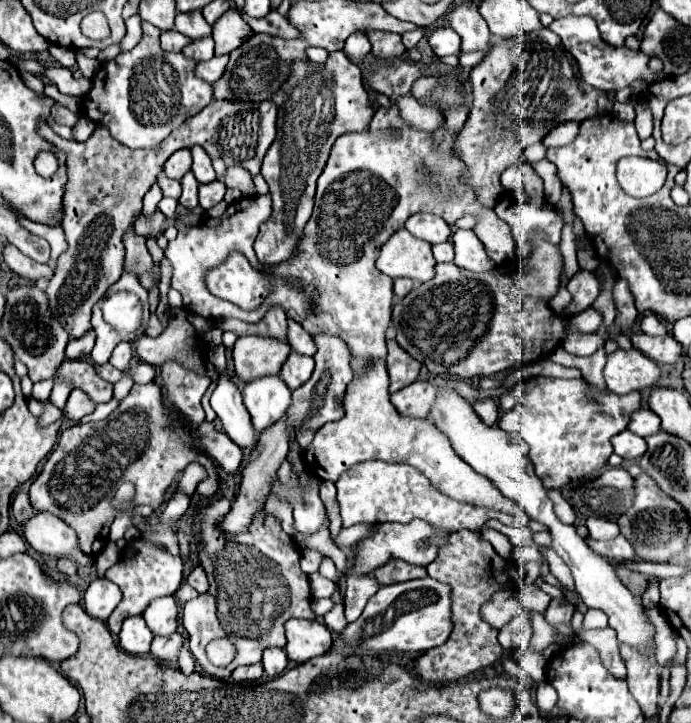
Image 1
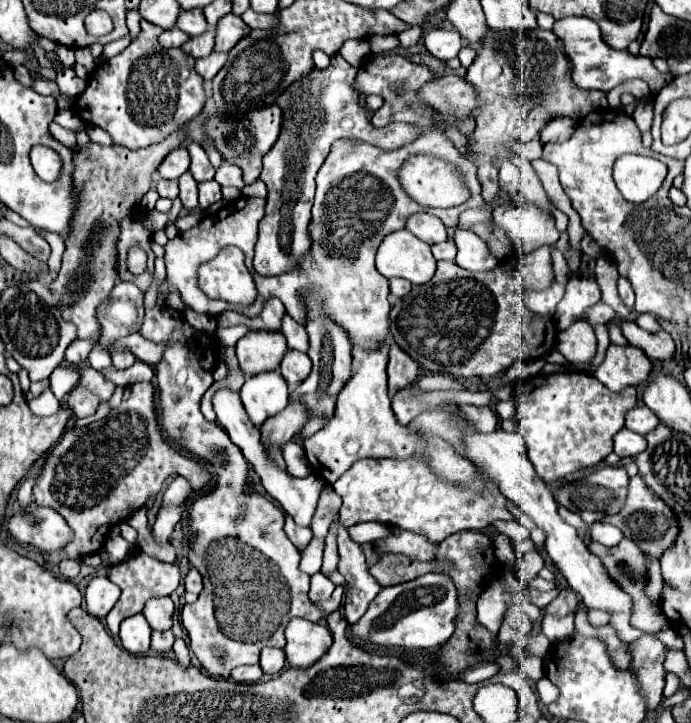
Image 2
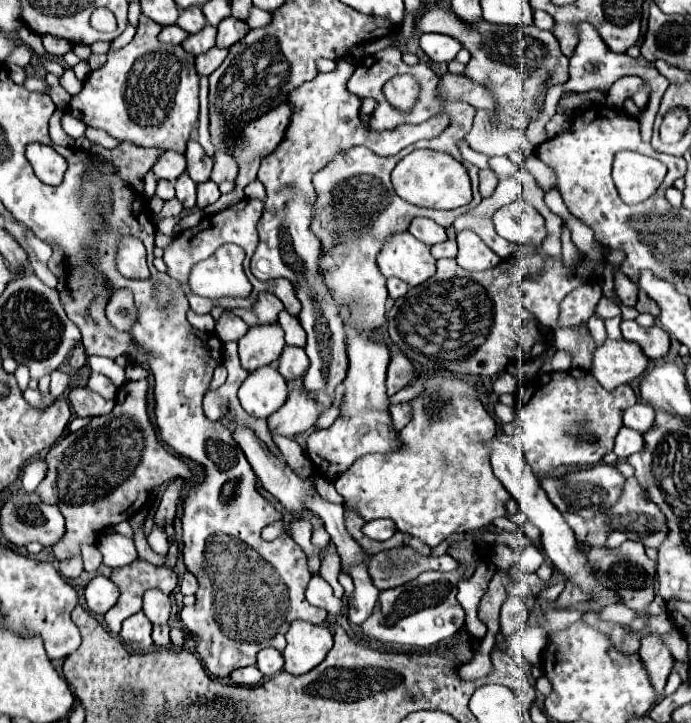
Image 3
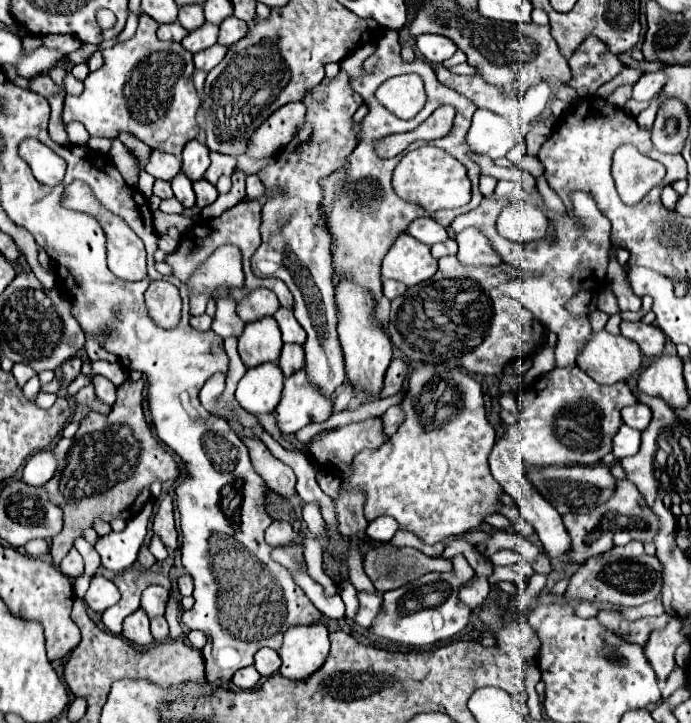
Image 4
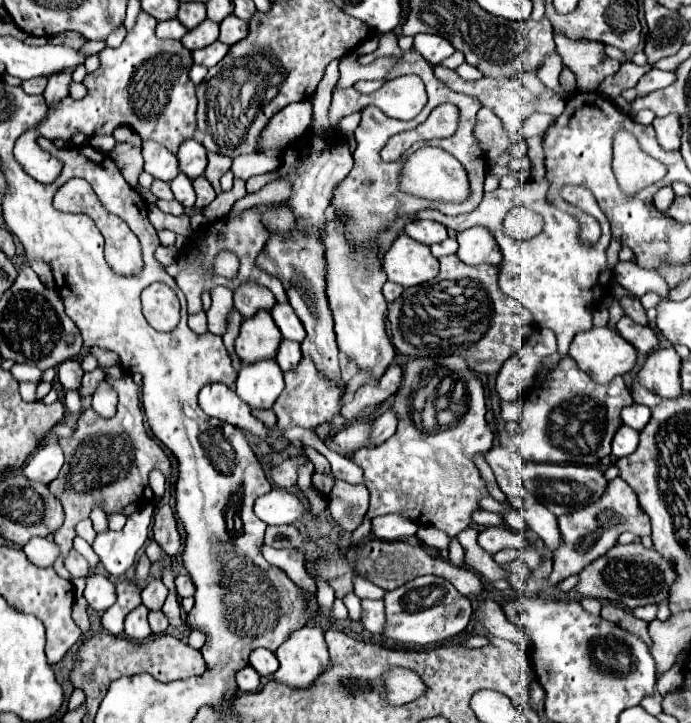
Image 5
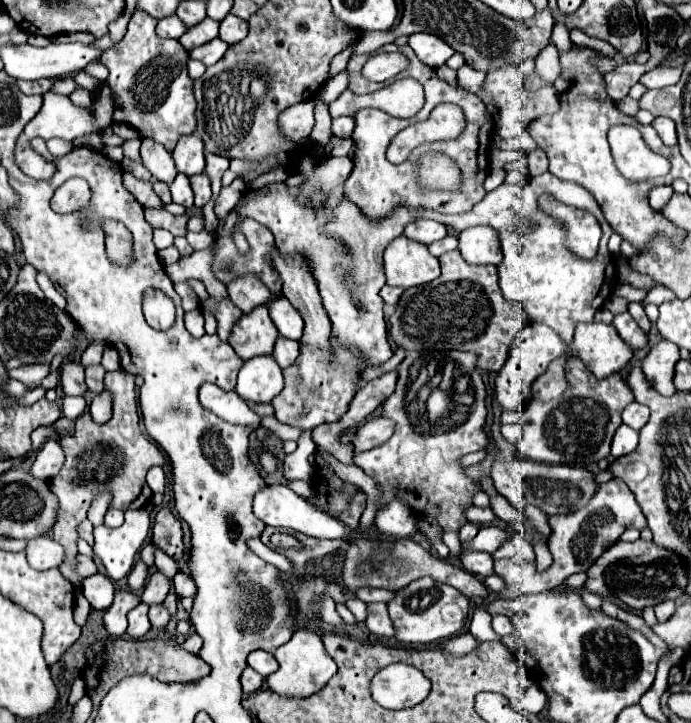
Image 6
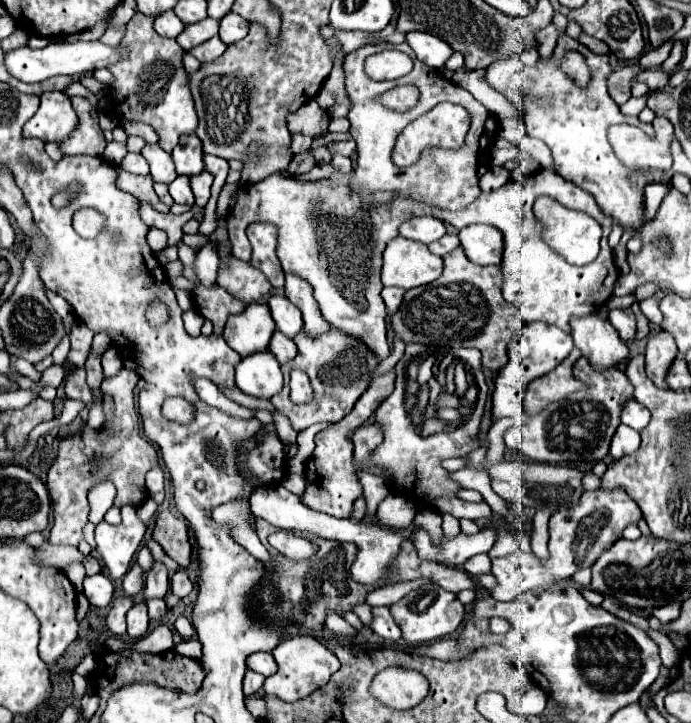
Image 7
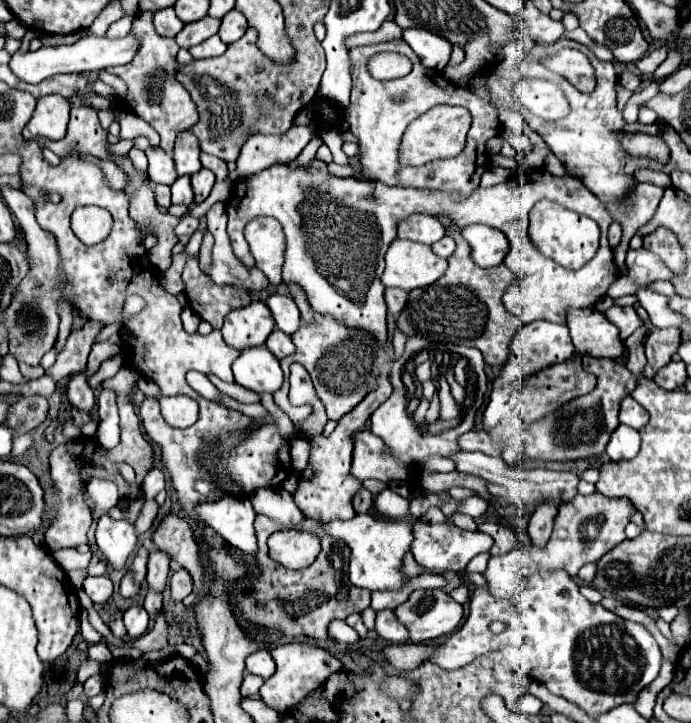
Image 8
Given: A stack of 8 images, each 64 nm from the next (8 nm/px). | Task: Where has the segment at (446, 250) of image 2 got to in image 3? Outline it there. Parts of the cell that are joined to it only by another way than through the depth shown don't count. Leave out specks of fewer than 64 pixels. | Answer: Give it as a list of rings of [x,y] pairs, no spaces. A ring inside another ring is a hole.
[[[446,240],[442,244],[432,246],[432,256],[434,258],[456,258],[456,242],[454,240]]]

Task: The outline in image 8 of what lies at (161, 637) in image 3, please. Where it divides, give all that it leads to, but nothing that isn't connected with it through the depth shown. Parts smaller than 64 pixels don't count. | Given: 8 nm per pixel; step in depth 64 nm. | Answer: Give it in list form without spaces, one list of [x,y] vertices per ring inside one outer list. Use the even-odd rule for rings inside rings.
[[[148,592],[146,594],[146,600],[144,600],[144,608],[150,612],[150,614],[158,614],[162,610],[162,594],[158,592]]]

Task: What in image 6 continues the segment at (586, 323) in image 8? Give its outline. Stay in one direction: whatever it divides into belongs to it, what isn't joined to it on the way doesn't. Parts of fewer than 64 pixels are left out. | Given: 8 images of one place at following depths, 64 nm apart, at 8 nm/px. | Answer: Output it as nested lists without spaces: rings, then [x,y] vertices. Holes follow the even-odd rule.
[[[592,322],[576,326],[576,334],[566,356],[580,358],[596,378],[604,378],[610,376],[610,372],[624,370],[634,352],[624,344],[624,340],[620,340],[612,324]]]

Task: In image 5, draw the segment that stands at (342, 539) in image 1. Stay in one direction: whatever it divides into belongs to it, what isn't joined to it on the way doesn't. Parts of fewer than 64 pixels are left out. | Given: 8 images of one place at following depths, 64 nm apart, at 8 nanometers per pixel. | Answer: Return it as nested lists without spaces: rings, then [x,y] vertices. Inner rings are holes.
[[[386,514],[372,520],[372,534],[380,540],[396,540],[400,536],[416,534],[418,526],[398,514]]]

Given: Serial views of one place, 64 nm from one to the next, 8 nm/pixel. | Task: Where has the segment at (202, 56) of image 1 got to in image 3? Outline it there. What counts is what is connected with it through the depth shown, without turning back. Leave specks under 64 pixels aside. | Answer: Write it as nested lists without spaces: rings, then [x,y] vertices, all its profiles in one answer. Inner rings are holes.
[[[204,26],[204,30],[200,30],[198,34],[190,34],[184,42],[182,48],[194,56],[200,56],[204,52],[208,52],[210,48],[214,48],[216,42],[216,28],[214,26]]]

